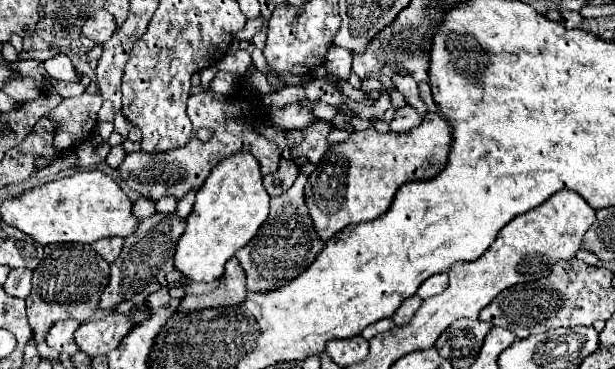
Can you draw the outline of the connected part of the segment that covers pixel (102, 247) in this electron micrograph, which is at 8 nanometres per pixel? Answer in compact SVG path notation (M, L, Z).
M108 237L108 239L100 239L100 241L92 243L92 247L94 247L94 251L96 251L98 255L102 255L108 263L112 263L112 261L118 257L118 253L120 253L122 243L124 243L122 237Z

